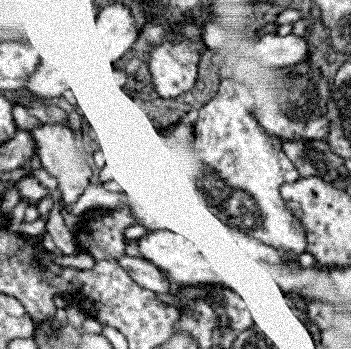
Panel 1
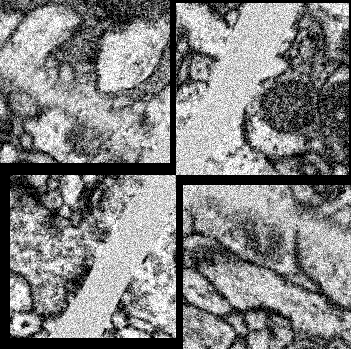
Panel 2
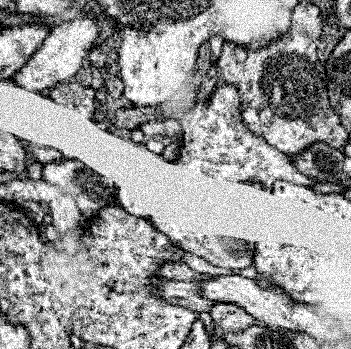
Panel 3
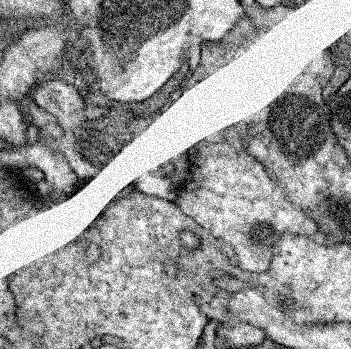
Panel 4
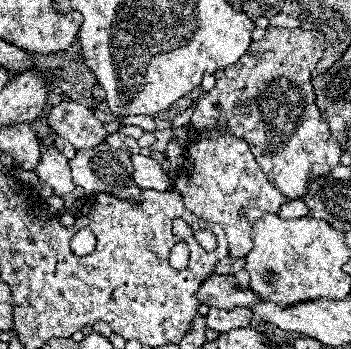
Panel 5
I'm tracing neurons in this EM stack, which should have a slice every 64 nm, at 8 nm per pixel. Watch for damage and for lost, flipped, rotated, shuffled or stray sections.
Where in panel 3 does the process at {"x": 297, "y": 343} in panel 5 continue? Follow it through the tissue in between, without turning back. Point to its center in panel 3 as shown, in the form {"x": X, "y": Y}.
{"x": 309, "y": 348}

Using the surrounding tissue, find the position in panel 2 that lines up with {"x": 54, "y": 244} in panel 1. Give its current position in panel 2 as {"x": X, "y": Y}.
{"x": 71, "y": 216}

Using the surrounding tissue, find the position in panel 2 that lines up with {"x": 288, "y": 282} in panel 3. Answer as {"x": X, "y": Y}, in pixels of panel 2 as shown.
{"x": 321, "y": 291}

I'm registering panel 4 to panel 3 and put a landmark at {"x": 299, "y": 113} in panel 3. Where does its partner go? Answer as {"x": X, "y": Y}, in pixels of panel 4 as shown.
{"x": 308, "y": 151}

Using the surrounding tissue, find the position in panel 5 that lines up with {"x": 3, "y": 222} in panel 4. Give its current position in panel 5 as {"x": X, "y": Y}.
{"x": 14, "y": 239}

